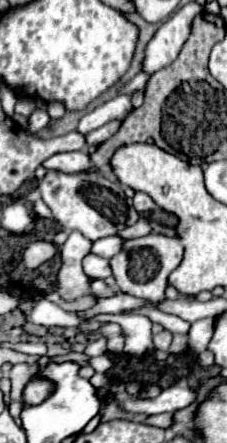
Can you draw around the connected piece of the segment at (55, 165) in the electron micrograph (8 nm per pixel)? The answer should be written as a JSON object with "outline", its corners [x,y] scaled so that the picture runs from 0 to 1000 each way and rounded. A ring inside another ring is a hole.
{"outline":[[[286,343],[260,352],[225,352],[207,370],[189,370],[198,384],[286,388],[286,393],[348,393],[348,388],[427,388],[401,370],[401,357],[383,343]]]}

